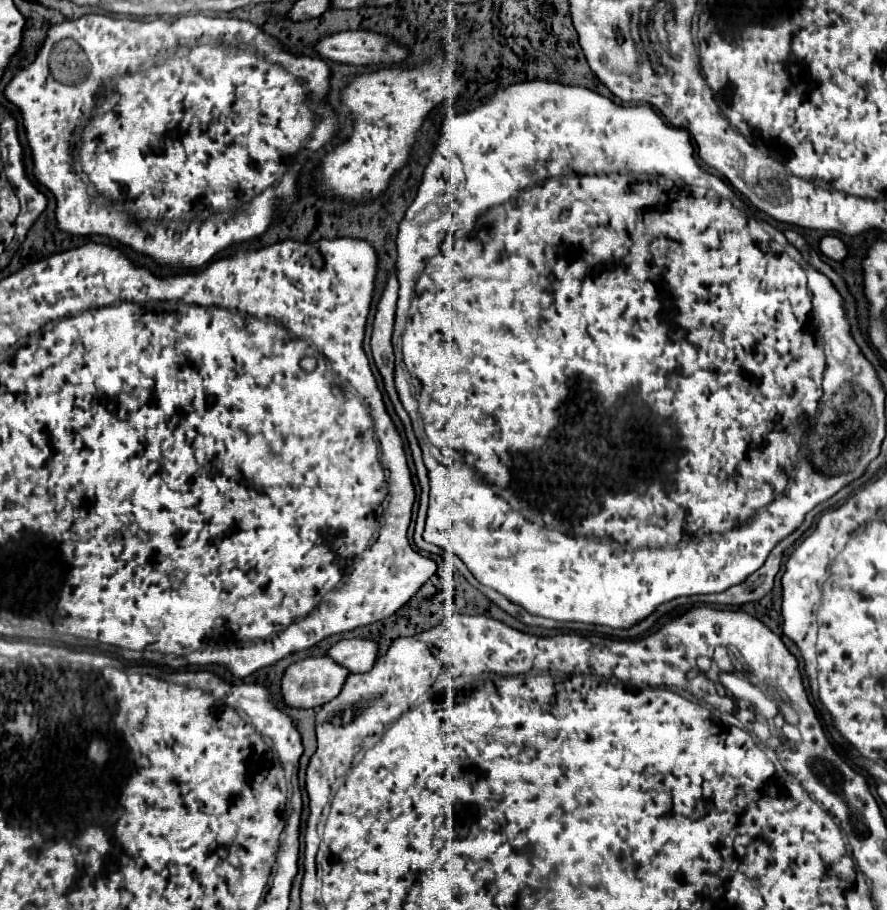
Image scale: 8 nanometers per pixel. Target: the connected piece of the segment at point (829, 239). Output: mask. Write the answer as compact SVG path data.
M825 236L825 238L821 238L819 250L821 250L829 260L835 260L835 262L841 262L841 260L847 256L847 246L845 246L843 240L837 238L837 236Z

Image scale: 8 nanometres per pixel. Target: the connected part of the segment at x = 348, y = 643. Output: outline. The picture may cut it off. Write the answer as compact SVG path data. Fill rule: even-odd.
M365 638L339 640L327 654L341 666L347 666L349 672L369 672L379 656L379 644Z

